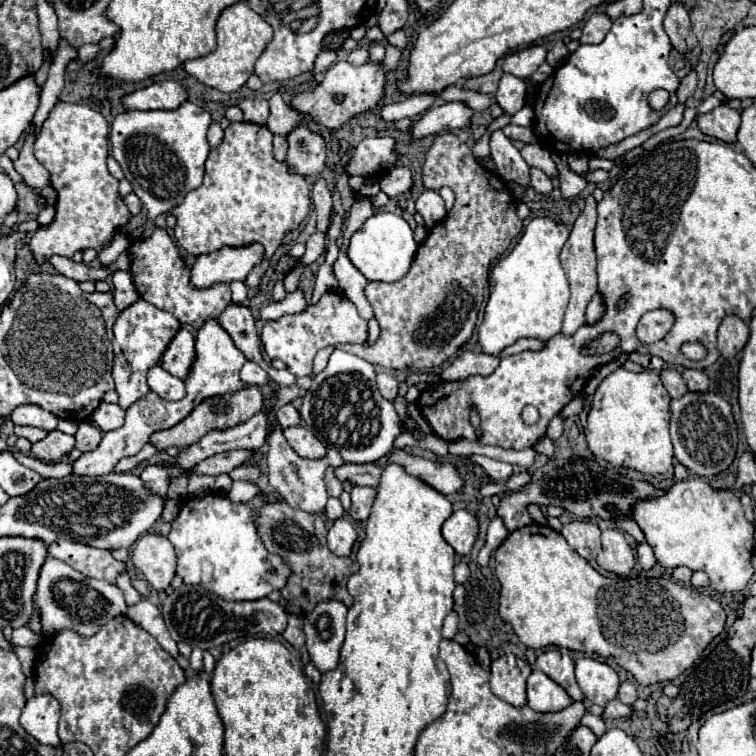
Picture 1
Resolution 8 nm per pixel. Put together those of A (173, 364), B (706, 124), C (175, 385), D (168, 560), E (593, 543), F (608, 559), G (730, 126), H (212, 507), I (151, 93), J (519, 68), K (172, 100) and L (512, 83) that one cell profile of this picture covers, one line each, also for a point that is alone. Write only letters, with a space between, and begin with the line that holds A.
A
B G
C
D
E
F
H
I K
J
L

